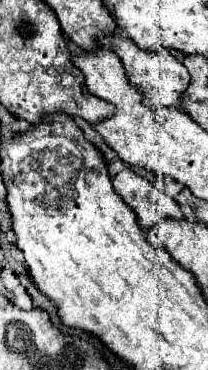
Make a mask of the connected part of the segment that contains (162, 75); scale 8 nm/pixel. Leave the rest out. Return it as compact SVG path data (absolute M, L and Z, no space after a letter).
M120 34L114 36L114 50L118 58L122 60L128 80L132 86L136 86L144 98L144 102L152 110L162 110L162 108L178 108L182 102L182 96L190 84L190 74L184 68L182 62L178 62L172 54L168 52L148 52L140 50L130 38L122 38Z

